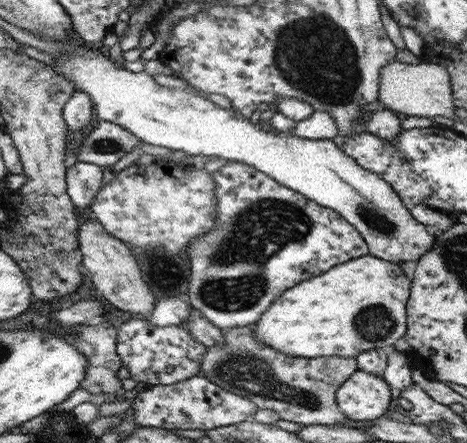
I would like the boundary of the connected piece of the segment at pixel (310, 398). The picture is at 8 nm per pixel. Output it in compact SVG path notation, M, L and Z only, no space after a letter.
M253 324L224 330L224 343L207 347L200 375L218 387L248 399L258 409L275 411L286 421L305 426L344 426L348 417L340 409L337 392L345 380L359 370L356 357L292 357L258 343L253 331Z

